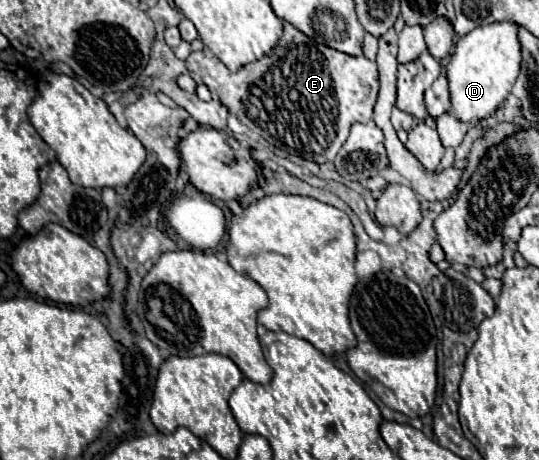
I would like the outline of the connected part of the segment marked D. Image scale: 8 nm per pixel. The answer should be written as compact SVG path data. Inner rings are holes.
M513 21L479 25L471 33L463 35L453 47L453 55L447 63L451 113L467 123L475 123L479 119L489 117L509 95L519 75L519 61L521 61L519 25Z

